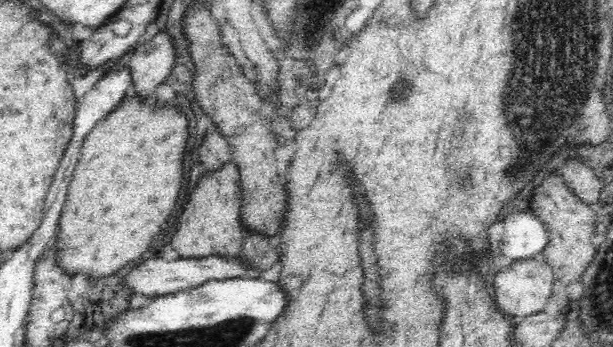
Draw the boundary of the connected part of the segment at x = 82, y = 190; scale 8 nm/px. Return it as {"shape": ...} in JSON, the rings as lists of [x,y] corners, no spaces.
{"shape":[[[170,29],[158,31],[145,43],[135,46],[136,51],[129,61],[135,94],[121,99],[107,115],[101,117],[83,144],[58,232],[58,247],[62,249],[60,264],[71,273],[86,271],[94,279],[112,276],[125,263],[147,251],[175,209],[181,185],[185,183],[183,159],[189,141],[189,119],[178,104],[160,101],[153,93],[175,68],[178,48],[178,34],[171,33]]]}

